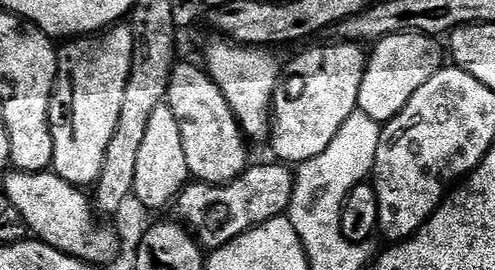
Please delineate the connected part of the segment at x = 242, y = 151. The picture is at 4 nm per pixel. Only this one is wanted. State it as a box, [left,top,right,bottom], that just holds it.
[166,62,250,184]

